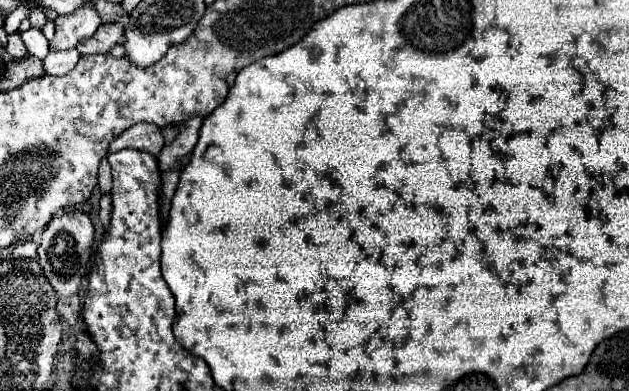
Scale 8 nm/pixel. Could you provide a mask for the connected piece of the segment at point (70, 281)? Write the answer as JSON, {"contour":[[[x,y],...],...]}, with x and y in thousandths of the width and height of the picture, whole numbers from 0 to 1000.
{"contour":[[[122,535],[87,550],[72,581],[65,627],[59,637],[59,662],[72,693],[72,708],[78,708],[78,724],[84,729],[84,739],[91,739],[94,760],[113,760],[126,744],[129,714],[138,698],[145,627],[148,627],[148,570],[135,545]]]}

